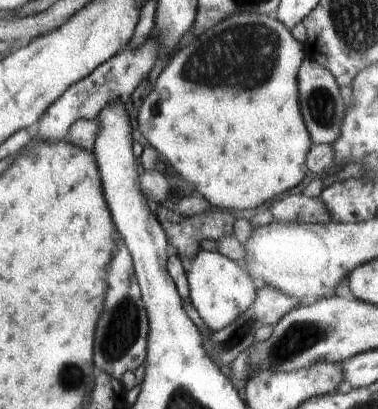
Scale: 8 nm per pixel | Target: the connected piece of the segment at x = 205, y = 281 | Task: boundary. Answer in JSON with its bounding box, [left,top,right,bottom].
[186,250,258,333]

